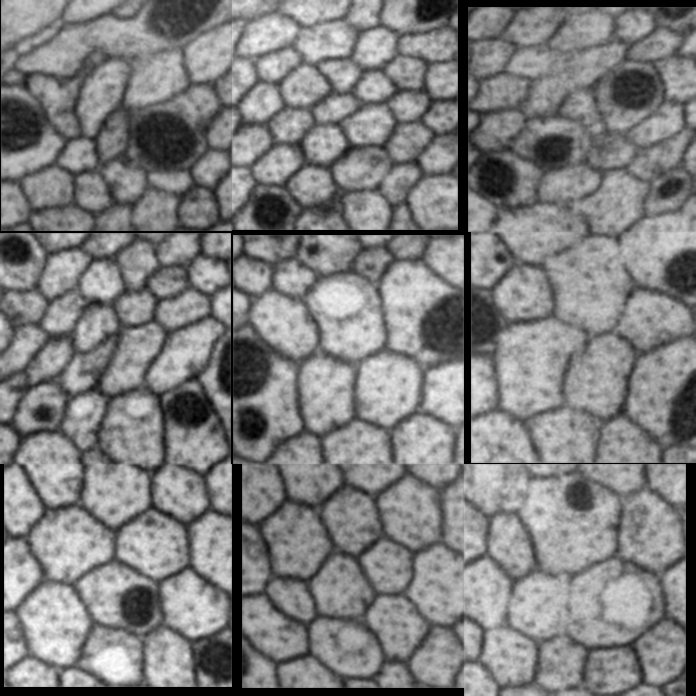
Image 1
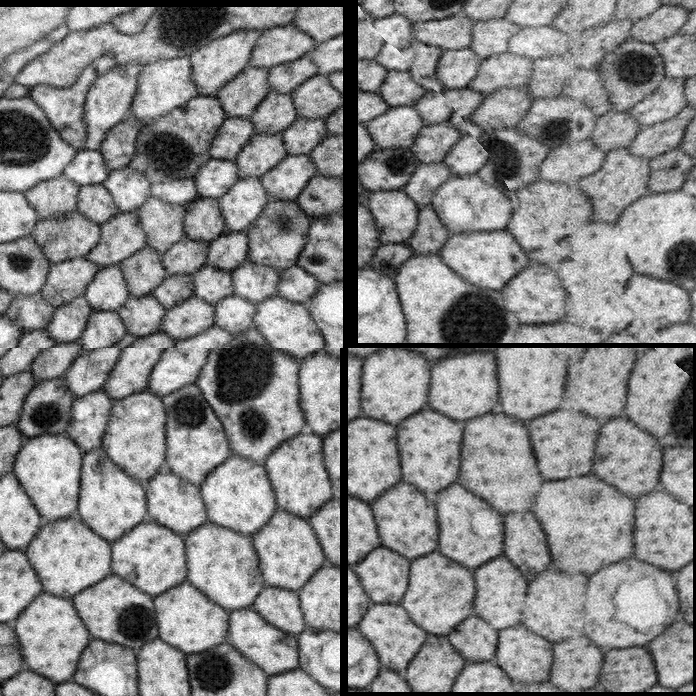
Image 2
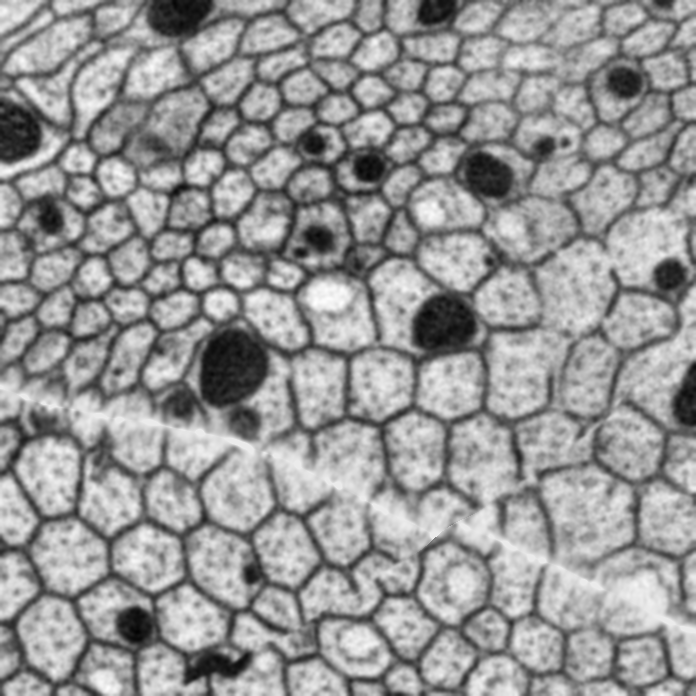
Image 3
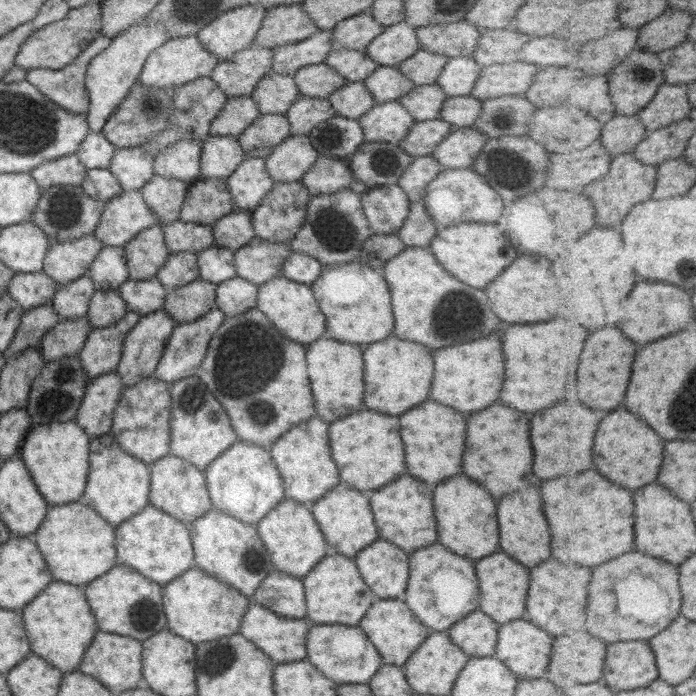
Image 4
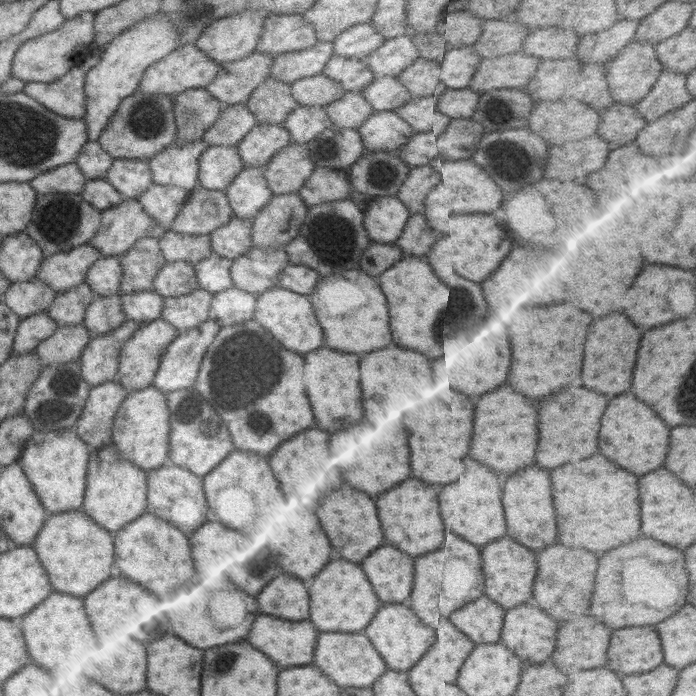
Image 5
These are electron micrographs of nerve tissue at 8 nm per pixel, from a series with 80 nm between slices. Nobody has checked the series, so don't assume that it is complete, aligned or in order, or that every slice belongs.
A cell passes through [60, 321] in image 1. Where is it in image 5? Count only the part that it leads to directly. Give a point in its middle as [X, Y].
[67, 309]

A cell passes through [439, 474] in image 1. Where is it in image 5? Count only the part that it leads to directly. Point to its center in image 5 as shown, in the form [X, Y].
[441, 441]

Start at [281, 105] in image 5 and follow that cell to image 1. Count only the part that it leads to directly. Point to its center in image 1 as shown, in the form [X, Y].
[262, 102]

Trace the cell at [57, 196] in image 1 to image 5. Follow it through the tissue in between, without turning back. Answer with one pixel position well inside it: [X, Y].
[68, 179]

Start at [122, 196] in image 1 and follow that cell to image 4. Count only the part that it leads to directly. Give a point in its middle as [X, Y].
[132, 168]

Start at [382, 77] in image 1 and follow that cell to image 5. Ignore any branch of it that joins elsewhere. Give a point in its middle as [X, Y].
[385, 94]

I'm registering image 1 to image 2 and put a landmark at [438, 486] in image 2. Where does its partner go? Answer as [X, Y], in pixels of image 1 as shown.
[444, 476]

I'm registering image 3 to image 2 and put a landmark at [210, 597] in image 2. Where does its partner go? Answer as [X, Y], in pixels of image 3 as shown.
[207, 600]

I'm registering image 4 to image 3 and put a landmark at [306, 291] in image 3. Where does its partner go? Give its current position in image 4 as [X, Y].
[320, 286]

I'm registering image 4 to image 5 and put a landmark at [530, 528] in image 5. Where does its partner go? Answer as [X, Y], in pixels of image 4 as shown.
[526, 541]

